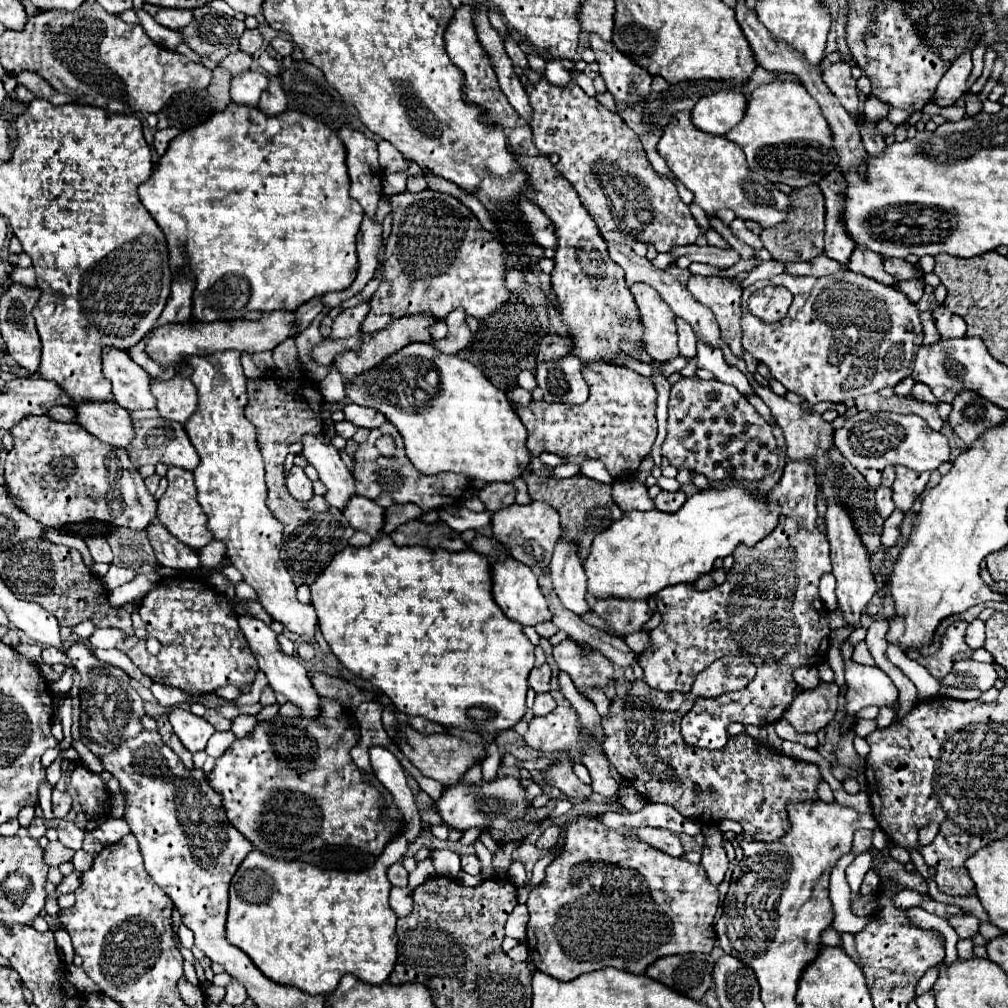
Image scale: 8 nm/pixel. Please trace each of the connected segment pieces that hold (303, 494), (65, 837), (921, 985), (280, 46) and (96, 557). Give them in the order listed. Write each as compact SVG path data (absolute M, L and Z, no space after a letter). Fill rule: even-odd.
M292 466L290 474L286 476L286 486L296 500L310 500L314 496L312 494L312 480L304 474L304 470L300 466Z
M60 820L60 824L58 824L56 830L58 830L58 840L60 840L66 848L72 848L72 850L80 850L80 848L82 848L84 830L78 828L74 822Z
M936 967L930 968L919 980L916 986L916 996L922 995L927 992L935 983L938 977L938 969Z
M280 36L272 40L272 48L274 48L280 56L288 56L288 54L294 50L292 42L290 42L290 40L286 40L286 38L280 38Z
M86 538L86 546L90 548L94 562L106 562L106 564L112 562L112 550L106 538Z

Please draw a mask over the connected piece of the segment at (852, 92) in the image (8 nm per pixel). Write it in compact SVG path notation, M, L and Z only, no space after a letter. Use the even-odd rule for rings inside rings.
M840 60L832 64L830 68L822 70L826 86L832 90L832 94L840 100L840 104L854 116L858 118L858 90L856 90L856 80L852 78L850 64Z

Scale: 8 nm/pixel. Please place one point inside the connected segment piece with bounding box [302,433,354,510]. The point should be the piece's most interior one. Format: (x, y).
(319, 451)

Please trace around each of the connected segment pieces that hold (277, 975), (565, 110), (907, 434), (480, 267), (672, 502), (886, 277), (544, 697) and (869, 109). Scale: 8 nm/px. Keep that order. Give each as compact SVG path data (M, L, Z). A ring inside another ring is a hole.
M396 836L382 852L382 856L374 862L374 866L368 872L340 872L340 870L322 870L316 866L310 866L306 862L288 862L282 858L270 858L266 854L262 854L260 850L252 850L246 860L240 864L240 868L236 870L232 884L230 884L230 912L228 912L228 922L226 922L226 934L228 940L238 946L240 950L244 950L248 954L248 958L254 962L254 966L272 982L276 984L284 984L284 986L294 986L300 988L302 992L308 994L332 994L340 982L340 978L344 974L354 974L358 980L366 982L366 984L382 984L388 980L394 964L396 964L396 946L398 946L398 938L396 938L396 914L392 912L390 904L388 904L388 894L390 894L390 882L388 882L388 868L402 860L408 848L408 840L404 836Z
M540 78L536 84L526 84L526 94L532 106L532 120L528 124L534 132L536 148L542 154L556 152L560 156L560 162L556 164L558 172L578 192L582 206L598 224L600 236L606 242L618 242L626 246L632 242L644 242L652 244L658 252L670 252L674 246L688 246L696 242L700 228L690 208L680 200L672 180L654 172L640 138L622 122L616 112L600 106L596 98L584 94L584 90L574 82L568 82L566 86L554 86L546 78Z
M858 412L844 422L840 430L834 432L834 444L850 460L850 464L866 478L870 488L880 486L880 474L886 466L908 466L918 472L936 470L940 464L950 460L950 444L946 436L934 432L916 414L896 414L896 412Z
M434 190L422 192L402 192L390 196L392 204L392 234L386 244L382 284L372 296L372 310L362 322L360 332L376 332L386 328L392 320L406 314L424 314L430 312L438 318L446 318L452 310L464 308L466 314L474 318L484 318L492 314L500 304L510 298L510 290L504 286L506 276L506 258L502 258L502 242L494 234L486 232L478 218L466 208L458 198Z
M682 490L678 492L660 492L656 498L654 498L654 506L662 512L674 512L678 510L682 504L686 502L686 494Z
M856 246L854 254L850 258L848 270L858 272L858 274L864 274L864 276L868 276L868 278L872 278L876 282L888 284L888 286L894 286L894 282L896 282L890 274L884 272L884 268L882 268L882 256L874 254L866 246Z
M536 694L536 700L534 700L534 716L546 716L550 714L552 710L556 708L556 702L550 694Z
M870 94L870 96L866 98L866 104L864 104L864 116L866 116L866 118L870 118L870 120L874 120L874 122L880 122L882 118L888 116L888 110L890 110L890 106L888 106L886 102L878 100L874 94Z

